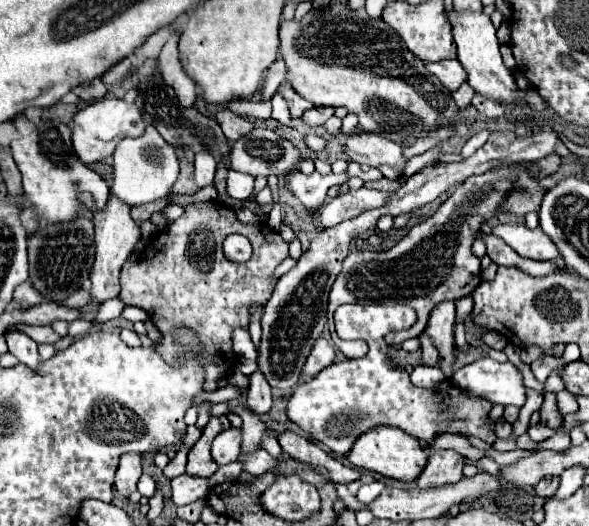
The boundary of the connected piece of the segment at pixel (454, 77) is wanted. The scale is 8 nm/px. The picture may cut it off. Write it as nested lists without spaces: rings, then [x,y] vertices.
[[[447,60],[447,62],[435,62],[435,64],[425,64],[427,70],[431,74],[435,74],[441,84],[445,84],[451,92],[455,92],[465,80],[467,80],[467,72],[461,66],[459,60]]]

